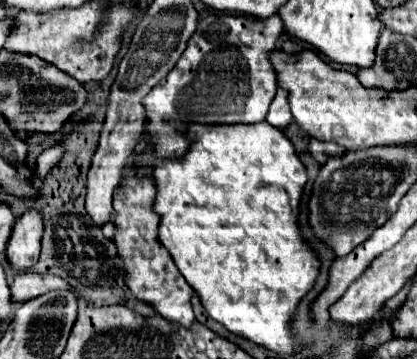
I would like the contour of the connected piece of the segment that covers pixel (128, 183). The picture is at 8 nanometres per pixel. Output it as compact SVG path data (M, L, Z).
M126 175L122 179L122 185L118 189L118 193L114 195L114 209L118 213L116 217L116 233L114 233L114 241L118 245L118 253L120 257L124 259L124 267L128 271L128 287L130 291L134 293L136 299L140 301L146 301L146 303L152 303L154 309L166 317L168 321L172 323L178 323L182 327L190 327L194 323L194 313L192 313L192 305L190 305L190 297L192 297L192 287L186 283L186 279L180 275L178 267L174 265L170 253L166 251L166 247L160 243L158 239L158 215L154 213L152 215L152 201L154 201L154 195L156 195L156 189L154 189L154 183L150 179L134 179L134 175Z

